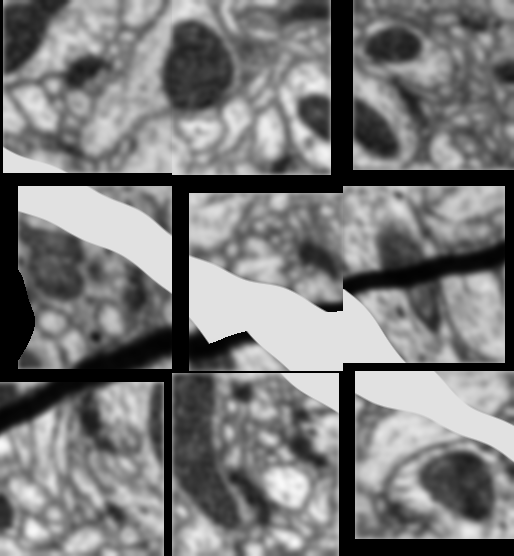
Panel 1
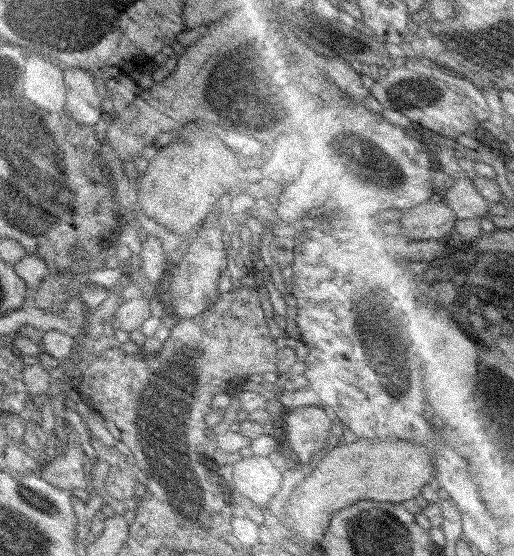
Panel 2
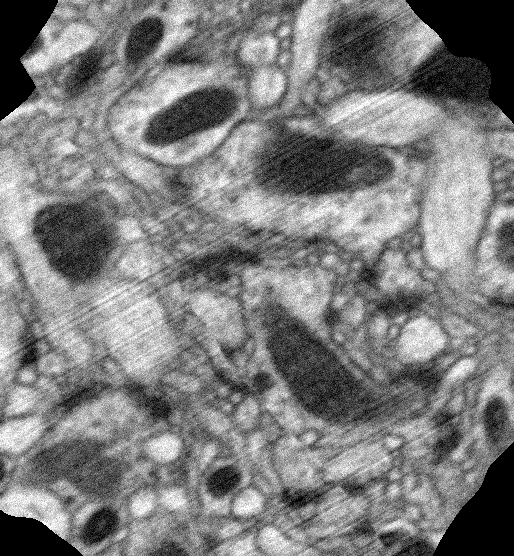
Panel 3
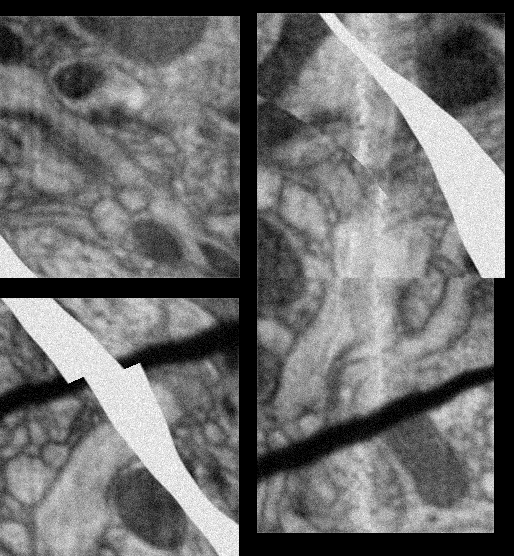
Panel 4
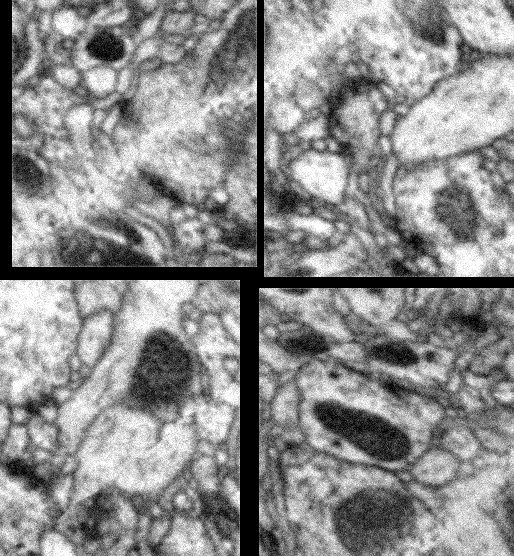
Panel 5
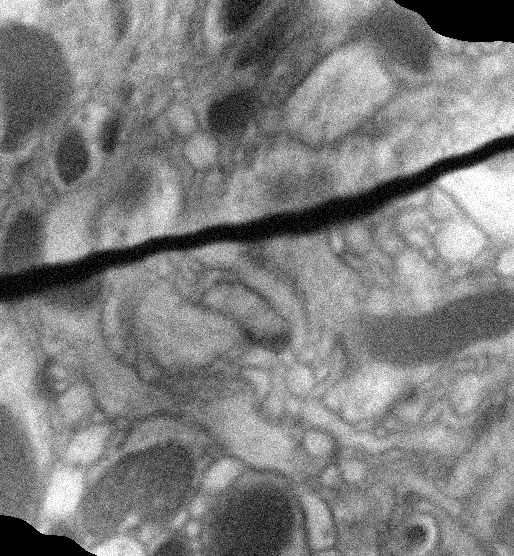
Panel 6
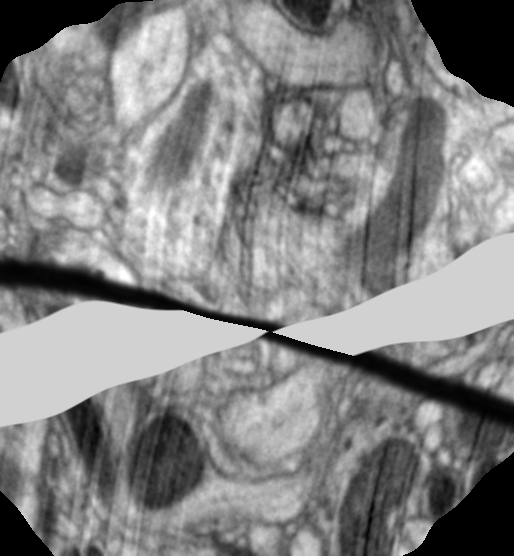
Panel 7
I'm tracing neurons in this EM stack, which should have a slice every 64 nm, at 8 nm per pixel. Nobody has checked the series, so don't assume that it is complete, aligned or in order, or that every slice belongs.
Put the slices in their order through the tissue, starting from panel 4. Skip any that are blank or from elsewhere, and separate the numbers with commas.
4, 6, 7, 2, 1, 3, 5

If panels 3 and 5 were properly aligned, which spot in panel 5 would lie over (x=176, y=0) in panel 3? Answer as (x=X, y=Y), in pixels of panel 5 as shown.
(x=445, y=362)

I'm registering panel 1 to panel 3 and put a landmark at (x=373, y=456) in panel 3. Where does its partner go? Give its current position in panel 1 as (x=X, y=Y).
(x=154, y=515)

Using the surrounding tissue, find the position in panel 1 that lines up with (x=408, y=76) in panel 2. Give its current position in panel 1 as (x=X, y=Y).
(x=384, y=28)

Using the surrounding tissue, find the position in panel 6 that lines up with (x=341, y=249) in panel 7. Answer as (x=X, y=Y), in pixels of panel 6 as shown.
(x=345, y=308)

